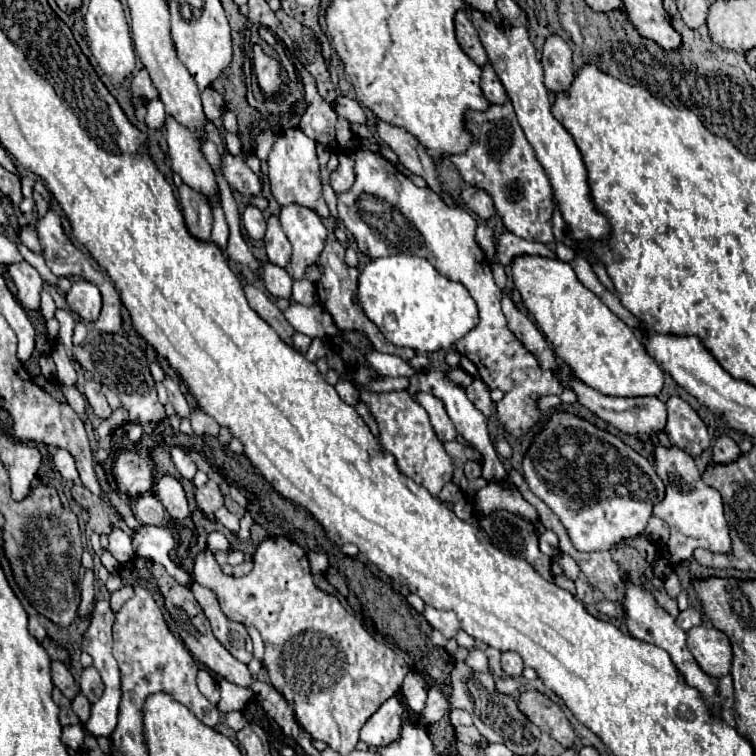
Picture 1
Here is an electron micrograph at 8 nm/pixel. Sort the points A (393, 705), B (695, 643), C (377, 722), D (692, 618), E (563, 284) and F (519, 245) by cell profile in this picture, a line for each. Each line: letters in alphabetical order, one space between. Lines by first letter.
A C
B
D
E
F

